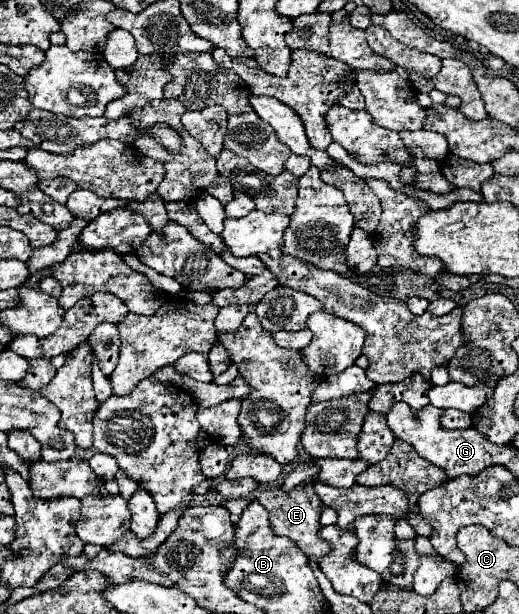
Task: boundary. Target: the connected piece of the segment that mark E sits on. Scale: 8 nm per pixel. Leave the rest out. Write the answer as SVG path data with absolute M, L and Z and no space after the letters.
M312 479L302 481L300 485L296 485L292 491L284 491L284 489L262 489L256 493L256 499L260 505L264 505L270 513L270 523L274 533L286 535L292 541L298 543L298 547L308 555L308 559L312 563L320 563L320 559L324 555L330 555L330 543L326 543L318 531L320 531L320 513L322 513L322 501L320 497L314 493L314 485Z

